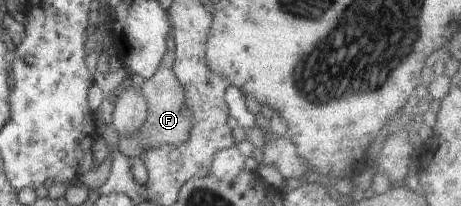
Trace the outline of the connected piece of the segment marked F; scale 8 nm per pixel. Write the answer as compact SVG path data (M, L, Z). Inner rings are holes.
M170 49L165 52L162 62L153 77L143 84L141 93L147 104L147 119L139 134L133 134L130 138L122 138L118 143L118 152L124 157L140 158L144 150L163 144L185 143L191 129L191 114L185 103L185 94L172 70L175 61L175 53Z

